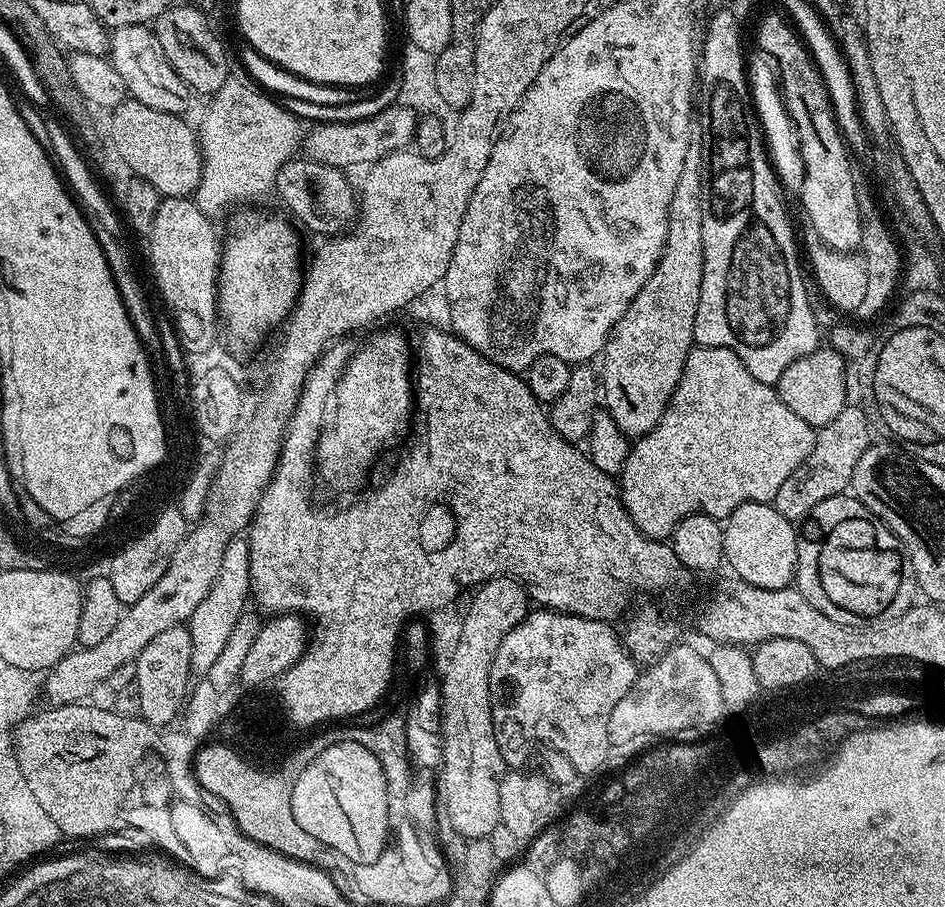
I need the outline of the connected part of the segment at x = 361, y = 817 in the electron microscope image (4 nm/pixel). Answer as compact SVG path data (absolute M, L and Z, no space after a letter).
M338 742L314 758L294 782L294 818L310 838L319 838L346 854L350 862L374 862L387 846L388 812L386 777L382 765L358 742Z

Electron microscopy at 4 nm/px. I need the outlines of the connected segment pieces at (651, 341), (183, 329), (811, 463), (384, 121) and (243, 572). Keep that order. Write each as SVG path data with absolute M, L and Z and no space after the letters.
M693 126L690 130L690 146L686 146L686 158L682 162L682 174L678 178L678 183L674 185L674 198L670 198L666 246L658 258L658 266L654 266L654 274L650 274L650 278L646 278L646 286L642 286L642 290L638 290L634 302L630 302L626 314L622 314L622 318L618 318L618 322L612 328L612 333L608 335L608 341L604 343L602 353L602 361L604 360L604 374L602 370L602 404L603 407L607 409L613 422L615 422L619 430L621 430L622 434L627 438L645 436L647 432L654 430L654 426L658 426L658 422L662 418L662 414L666 410L666 406L670 402L670 398L674 394L678 382L682 378L682 370L686 366L686 358L692 353L694 347L694 318L698 314L698 298L702 294L702 266L704 265L704 255L702 254L702 206L704 205L705 191L706 169L704 166L704 143L700 137L699 127Z
M165 196L161 199L153 226L146 233L148 239L148 264L156 279L156 288L172 315L171 327L176 333L179 347L188 352L208 352L216 340L216 331L221 331L220 309L216 307L216 286L220 283L221 237L216 237L213 217L198 210L195 199L186 196Z
M855 402L845 404L842 414L838 414L834 422L817 431L814 450L810 450L806 462L802 462L802 466L794 470L786 482L782 482L774 501L778 514L787 520L800 522L812 513L818 502L847 493L854 478L854 466L858 466L858 458L862 458L868 445L873 443L871 431L870 416L868 420L867 414Z
M395 102L389 104L390 106L380 112L360 120L326 122L316 125L309 132L307 129L302 140L305 155L318 163L326 160L336 164L346 164L346 162L376 158L388 150L394 150L394 146L404 144L412 132L412 112Z
M233 538L225 550L225 557L222 558L222 566L219 567L213 588L206 594L206 598L199 602L198 610L194 610L192 619L186 625L192 643L192 670L197 677L207 677L208 671L225 649L234 626L249 607L251 590L248 549L243 539Z

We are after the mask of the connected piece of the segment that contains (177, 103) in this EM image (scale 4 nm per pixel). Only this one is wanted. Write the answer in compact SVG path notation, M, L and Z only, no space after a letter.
M135 24L115 29L108 41L107 58L114 69L118 70L131 99L142 102L142 106L150 106L150 110L181 115L180 107L187 102L188 96L190 97L190 89L186 81L174 70L174 66L170 66L162 50L162 42L158 42L155 31L149 25Z

